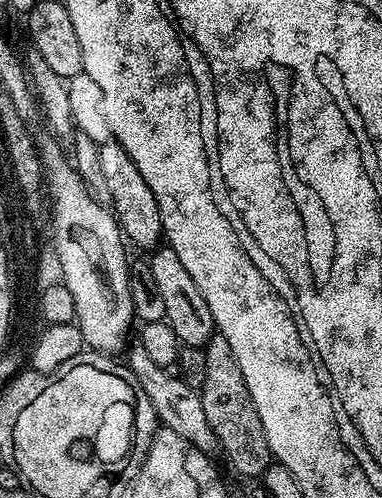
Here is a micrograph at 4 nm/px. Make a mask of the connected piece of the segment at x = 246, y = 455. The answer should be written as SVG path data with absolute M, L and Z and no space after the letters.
M215 333L204 350L206 364L204 381L200 388L204 417L208 417L208 425L212 425L212 433L216 433L220 455L230 462L231 469L236 474L243 475L243 480L257 480L270 468L272 456L264 425L260 425L260 413L256 413L256 405L252 401L252 393L248 393L248 385L244 385L244 373L240 373L240 365L236 365L232 345L228 345L224 336Z

